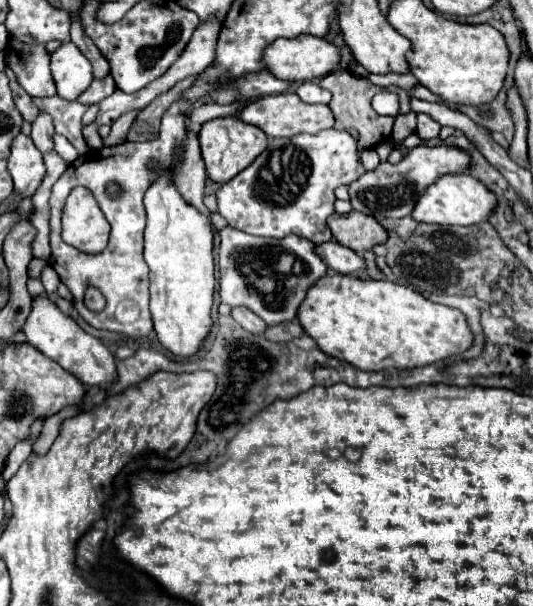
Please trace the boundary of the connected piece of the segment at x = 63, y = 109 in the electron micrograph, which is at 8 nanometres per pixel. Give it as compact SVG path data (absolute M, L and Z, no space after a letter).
M51 96L51 98L33 98L35 106L41 112L47 112L53 118L53 126L55 132L65 136L77 150L79 154L85 154L85 146L83 146L83 134L81 134L81 116L85 114L87 106L79 104L79 102L65 102L59 96Z

